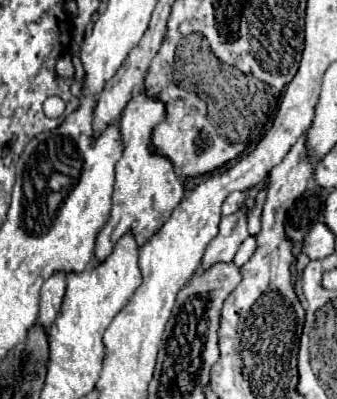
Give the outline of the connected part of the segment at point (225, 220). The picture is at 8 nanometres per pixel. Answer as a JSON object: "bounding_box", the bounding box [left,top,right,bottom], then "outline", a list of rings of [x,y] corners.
{"bounding_box":[203,209,249,271],"outline":[[[239,209],[229,217],[221,217],[219,235],[209,243],[203,257],[203,271],[211,269],[215,263],[231,263],[239,245],[249,237],[247,233],[247,217],[245,211]]]}

